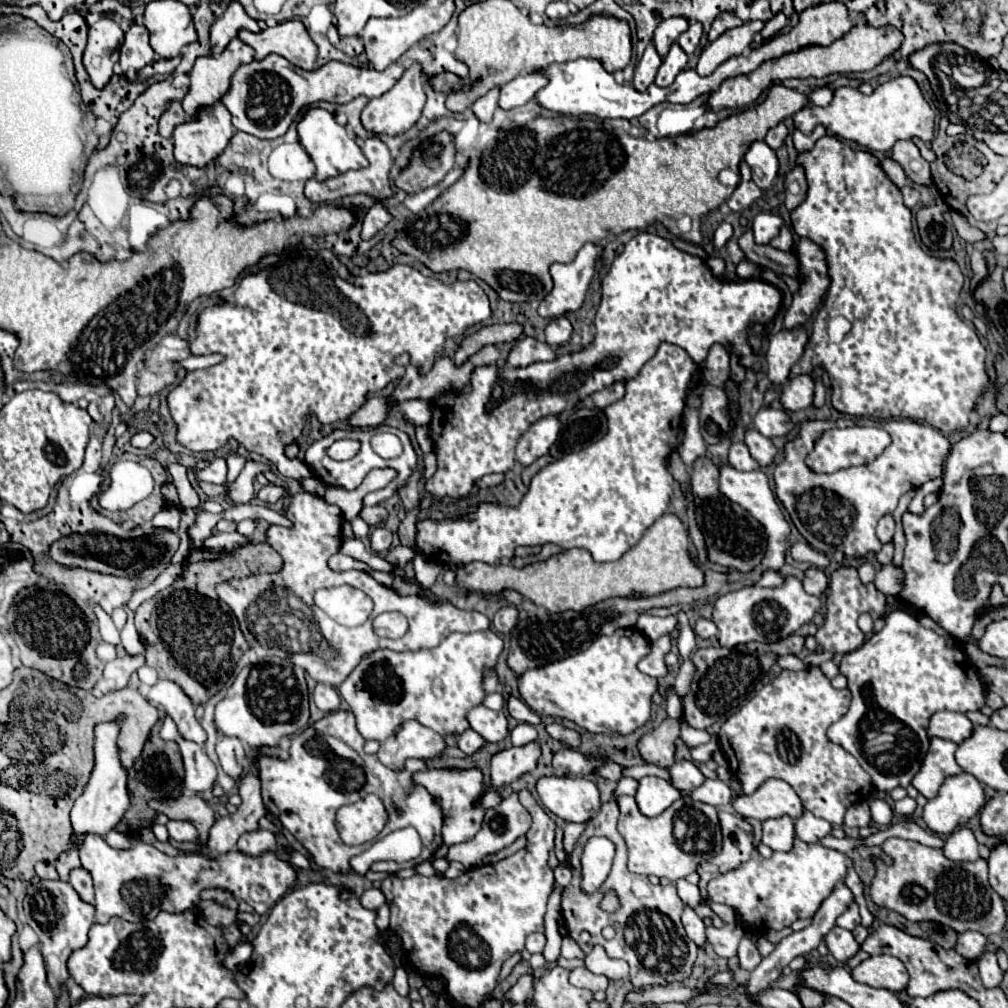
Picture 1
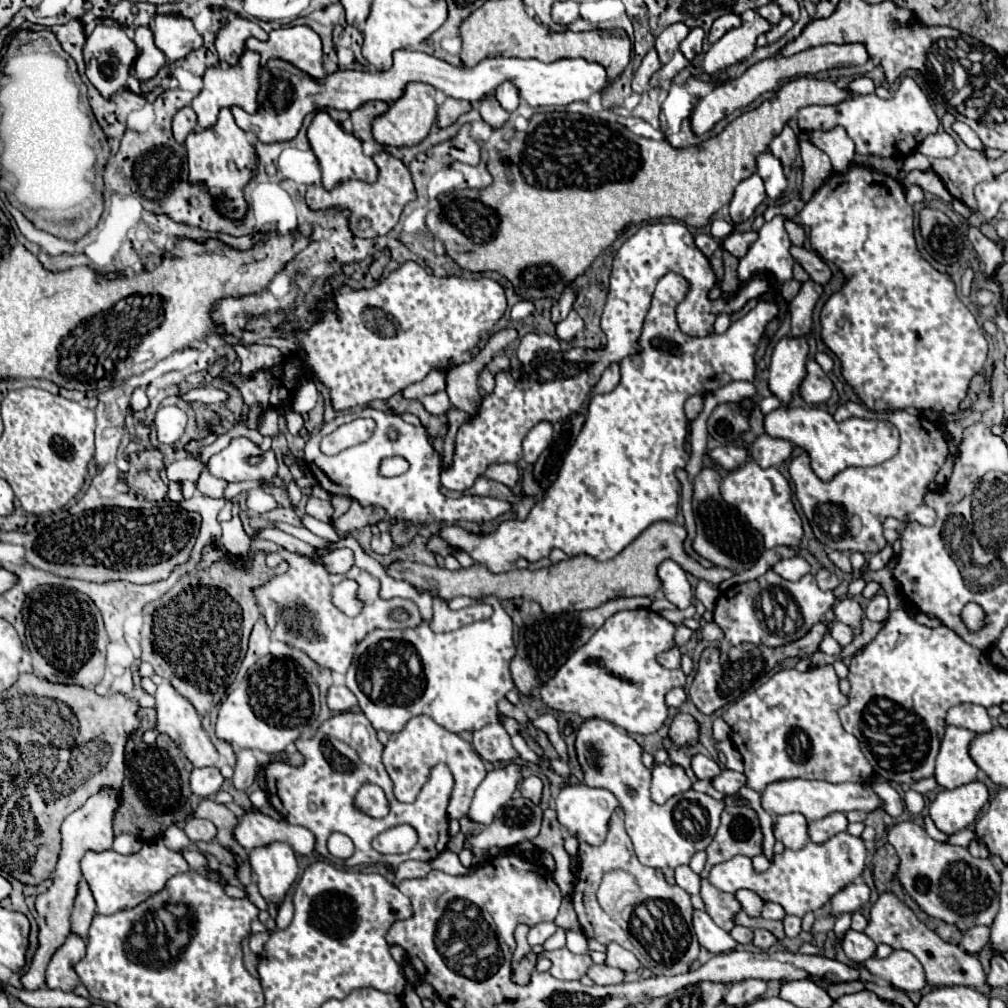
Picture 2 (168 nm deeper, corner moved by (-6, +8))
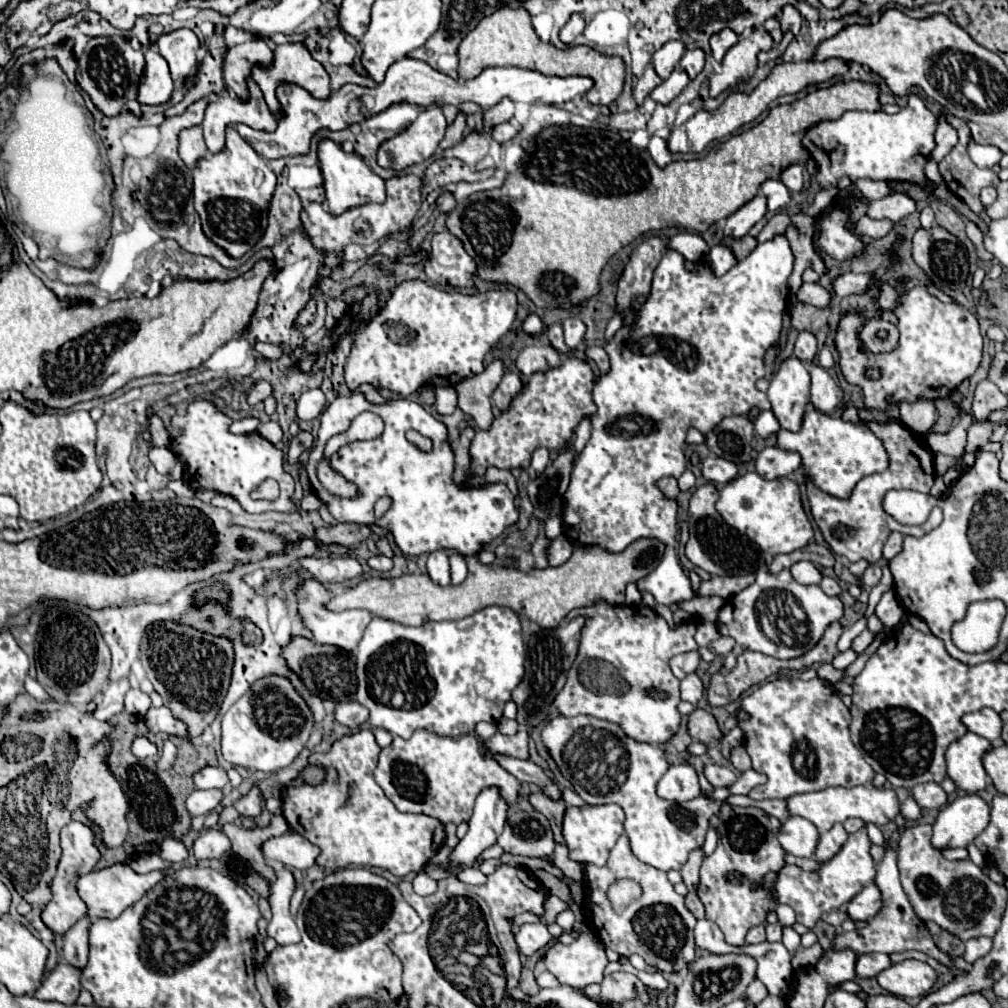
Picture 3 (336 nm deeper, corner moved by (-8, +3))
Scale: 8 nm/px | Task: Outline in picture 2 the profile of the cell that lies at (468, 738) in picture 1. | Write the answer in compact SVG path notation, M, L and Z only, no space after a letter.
M493 723L479 731L473 731L473 749L481 759L487 759L491 763L513 761L517 757L517 751L513 749L509 735L501 723Z

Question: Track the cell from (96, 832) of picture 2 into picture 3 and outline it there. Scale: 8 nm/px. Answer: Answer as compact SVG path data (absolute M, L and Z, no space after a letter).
M69 822L69 832L61 832L61 848L63 848L63 856L59 860L57 866L57 874L53 878L51 890L53 890L53 900L43 908L43 922L53 930L53 932L67 932L81 916L85 916L85 906L83 900L79 898L77 890L75 890L75 882L79 880L81 874L87 874L93 870L95 862L99 860L99 850L93 846L93 832L89 826L83 826L79 822Z

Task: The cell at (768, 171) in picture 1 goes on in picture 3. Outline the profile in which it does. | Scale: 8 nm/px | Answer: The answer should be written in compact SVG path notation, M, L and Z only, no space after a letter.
M767 180L761 184L761 192L767 198L767 210L773 214L785 208L791 202L791 192L785 188L781 180Z

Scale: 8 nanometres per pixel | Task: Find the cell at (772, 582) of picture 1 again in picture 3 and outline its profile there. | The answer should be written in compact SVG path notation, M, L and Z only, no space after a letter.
M797 562L797 564L793 564L791 566L791 574L793 574L793 578L799 582L799 584L819 584L821 582L821 574L819 574L819 570L817 570L817 566L813 564L813 562Z

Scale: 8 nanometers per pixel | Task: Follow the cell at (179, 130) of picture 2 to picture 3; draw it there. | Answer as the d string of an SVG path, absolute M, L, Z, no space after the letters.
M193 126L193 128L187 128L179 134L179 156L181 160L189 166L189 168L195 168L195 164L205 158L209 152L207 152L207 146L203 142L203 132L201 132L201 126Z

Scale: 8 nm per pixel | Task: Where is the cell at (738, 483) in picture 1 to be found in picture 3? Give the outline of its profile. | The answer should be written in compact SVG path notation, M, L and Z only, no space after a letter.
M747 472L725 484L715 508L731 528L751 538L771 556L789 554L813 540L813 526L803 510L799 486L789 478L763 480L757 472Z

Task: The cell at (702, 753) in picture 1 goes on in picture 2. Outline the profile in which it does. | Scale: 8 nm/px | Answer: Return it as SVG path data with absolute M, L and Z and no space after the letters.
M715 719L713 721L713 739L715 741L727 741L729 733L731 733L731 729L723 719Z

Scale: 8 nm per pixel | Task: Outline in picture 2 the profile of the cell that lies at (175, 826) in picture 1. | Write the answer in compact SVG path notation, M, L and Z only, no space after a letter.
M189 817L185 821L185 833L187 833L187 837L191 841L213 841L217 829L215 829L215 825L211 821Z

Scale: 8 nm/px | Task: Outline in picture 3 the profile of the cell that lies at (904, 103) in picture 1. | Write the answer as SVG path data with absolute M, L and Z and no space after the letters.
M915 94L909 96L909 104L897 114L879 112L845 112L839 120L827 120L813 126L805 138L803 146L817 162L815 182L821 188L833 188L847 176L851 182L861 178L869 180L899 180L921 184L933 190L937 184L927 180L925 164L935 148L937 116L923 104Z

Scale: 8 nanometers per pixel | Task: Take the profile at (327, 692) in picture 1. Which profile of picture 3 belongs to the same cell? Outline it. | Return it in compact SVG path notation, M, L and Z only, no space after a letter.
M345 700L345 702L339 702L337 704L337 710L335 710L335 720L343 726L349 726L349 728L359 728L361 724L365 724L369 718L369 710L365 706L361 706L359 702L351 702L351 700Z

